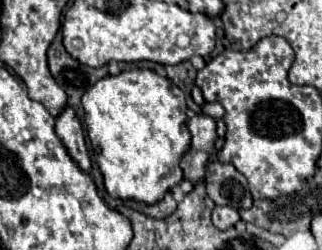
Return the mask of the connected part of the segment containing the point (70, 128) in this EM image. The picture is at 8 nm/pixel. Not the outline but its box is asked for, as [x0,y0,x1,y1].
[55,107,91,171]

